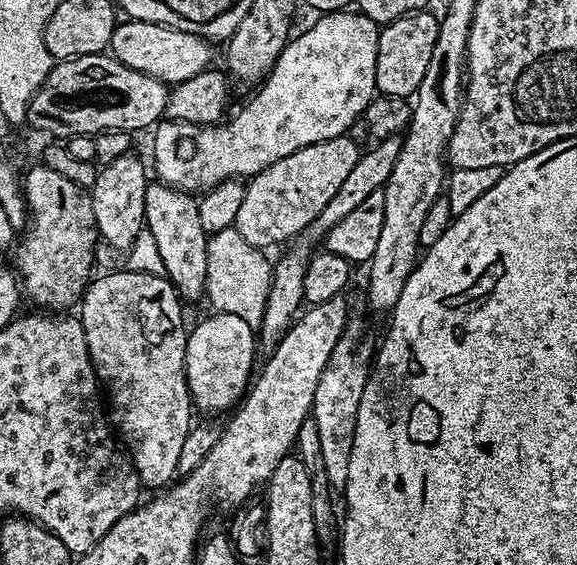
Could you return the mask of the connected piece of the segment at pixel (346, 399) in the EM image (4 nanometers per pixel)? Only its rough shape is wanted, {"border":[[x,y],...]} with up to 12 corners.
{"border":[[354,322],[316,386],[312,418],[331,489],[345,489],[372,367]]}

